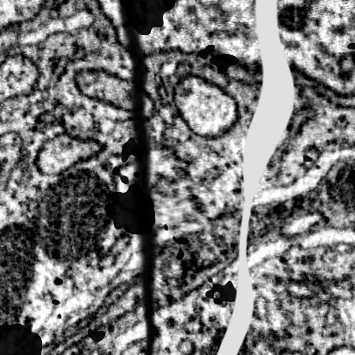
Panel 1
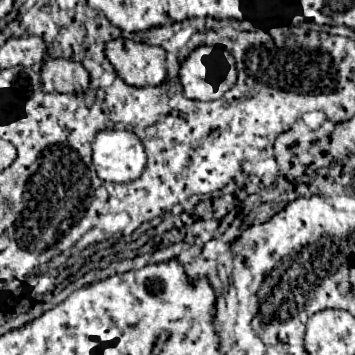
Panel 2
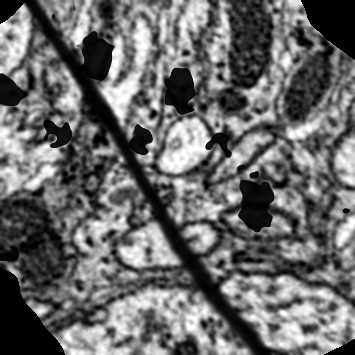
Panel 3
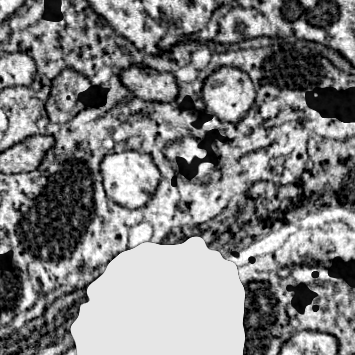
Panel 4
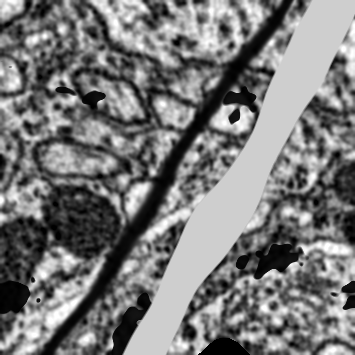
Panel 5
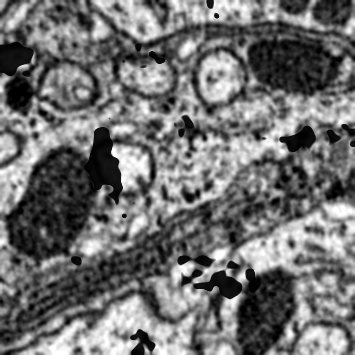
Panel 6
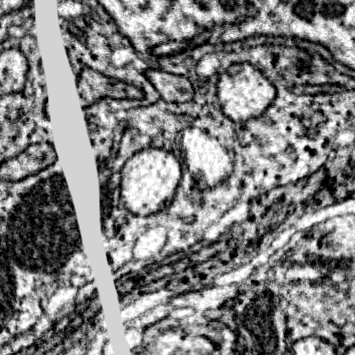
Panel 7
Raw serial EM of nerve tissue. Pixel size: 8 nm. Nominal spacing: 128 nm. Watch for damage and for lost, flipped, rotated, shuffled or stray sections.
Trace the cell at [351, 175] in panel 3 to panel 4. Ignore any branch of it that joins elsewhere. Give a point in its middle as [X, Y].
[15, 69]

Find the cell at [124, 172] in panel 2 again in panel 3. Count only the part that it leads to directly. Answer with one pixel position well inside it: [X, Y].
[187, 146]

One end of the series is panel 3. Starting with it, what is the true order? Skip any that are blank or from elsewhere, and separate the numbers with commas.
3, 5, 1, 7, 4, 6, 2

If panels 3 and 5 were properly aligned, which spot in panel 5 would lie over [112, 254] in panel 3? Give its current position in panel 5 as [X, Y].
[299, 151]

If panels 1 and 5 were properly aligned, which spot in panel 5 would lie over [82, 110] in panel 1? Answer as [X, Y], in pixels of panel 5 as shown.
[69, 111]

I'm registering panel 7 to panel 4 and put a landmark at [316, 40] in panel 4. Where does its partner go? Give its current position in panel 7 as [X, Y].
[329, 32]

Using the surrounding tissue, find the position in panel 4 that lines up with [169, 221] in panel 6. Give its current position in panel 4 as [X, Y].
[169, 224]

